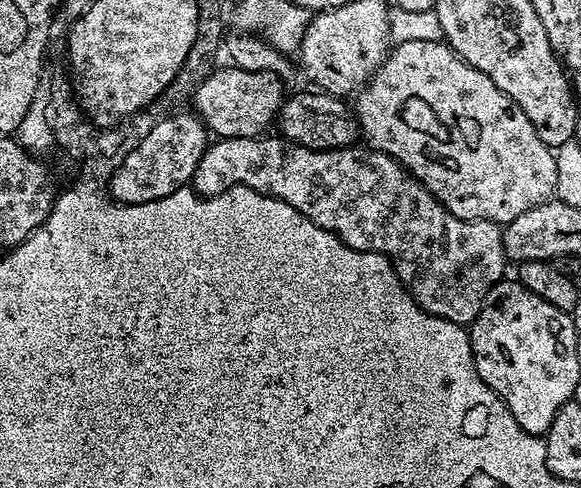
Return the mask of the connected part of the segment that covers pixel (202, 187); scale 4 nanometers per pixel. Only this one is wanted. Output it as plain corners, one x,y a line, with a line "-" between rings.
282,136
267,137
212,141
190,180
195,193
201,198
212,198
234,186
247,186
266,198
281,200
297,208
303,218
335,234
349,248
363,250
366,254
383,254
395,269
397,281
411,294
412,303
422,313
431,314
437,320
455,322
461,328
474,322
487,293
496,282
504,281
503,269
509,266
507,253
503,250
503,231
496,223
470,222
453,216
453,212
445,209
443,203
438,202
404,166
378,150
314,150
288,142

